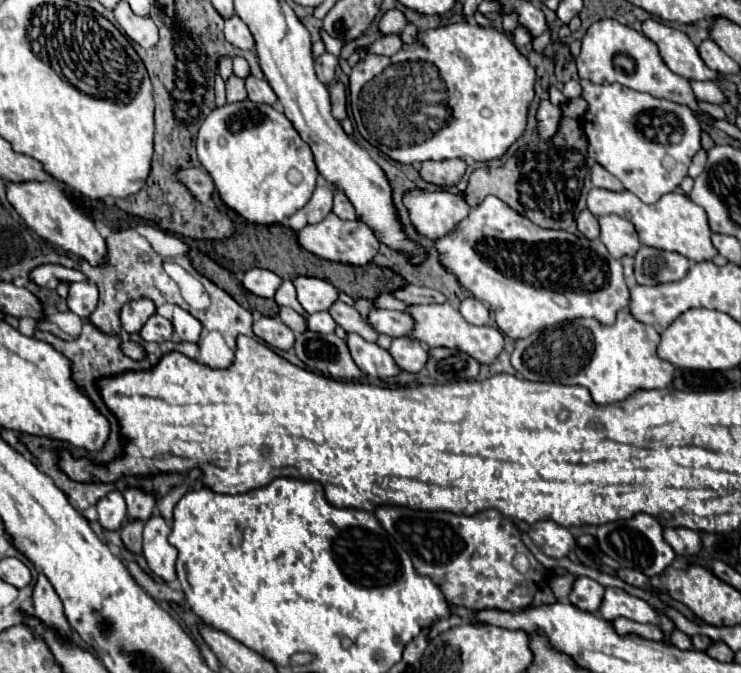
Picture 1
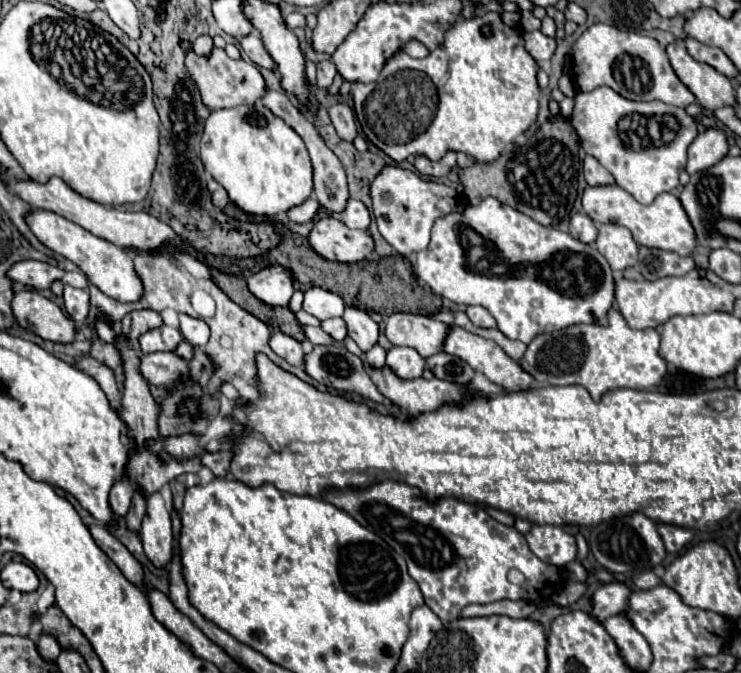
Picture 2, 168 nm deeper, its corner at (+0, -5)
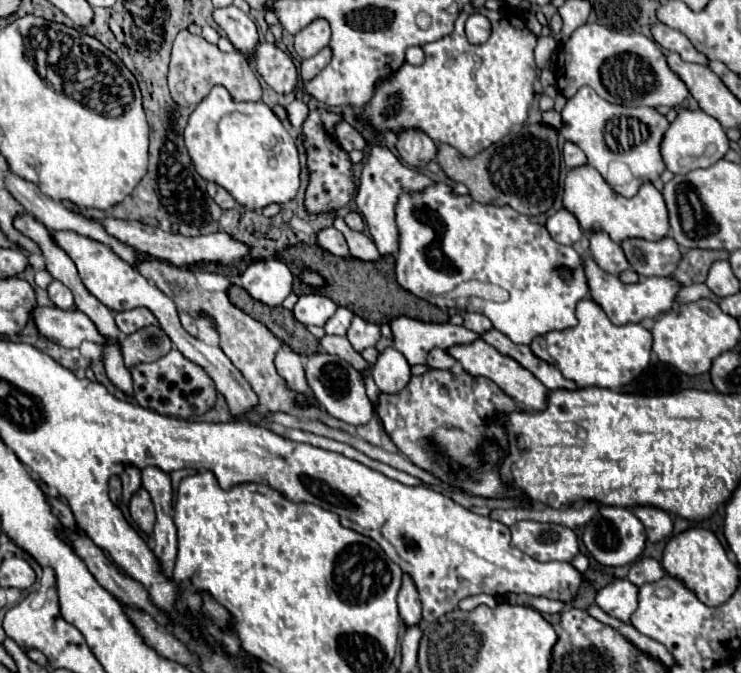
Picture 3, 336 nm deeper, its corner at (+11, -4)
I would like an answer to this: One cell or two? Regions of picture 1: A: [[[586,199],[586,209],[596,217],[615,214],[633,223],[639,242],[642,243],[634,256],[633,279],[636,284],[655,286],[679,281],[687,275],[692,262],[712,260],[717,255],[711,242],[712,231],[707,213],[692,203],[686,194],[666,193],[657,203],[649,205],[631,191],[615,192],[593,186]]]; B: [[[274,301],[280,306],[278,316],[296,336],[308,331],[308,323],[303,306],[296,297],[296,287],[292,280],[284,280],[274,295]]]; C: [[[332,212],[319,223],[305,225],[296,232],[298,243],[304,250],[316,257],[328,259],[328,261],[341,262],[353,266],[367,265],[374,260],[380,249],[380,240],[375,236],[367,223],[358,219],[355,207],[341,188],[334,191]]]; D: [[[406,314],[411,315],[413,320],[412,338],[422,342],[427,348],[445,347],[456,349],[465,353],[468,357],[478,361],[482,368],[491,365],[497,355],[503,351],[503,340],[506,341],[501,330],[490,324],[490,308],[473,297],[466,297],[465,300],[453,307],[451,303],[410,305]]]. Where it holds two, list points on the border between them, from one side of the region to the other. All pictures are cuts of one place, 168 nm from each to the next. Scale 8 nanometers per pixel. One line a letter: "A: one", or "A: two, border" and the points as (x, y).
A: two, border (642, 246), (647, 245), (678, 252), (691, 262)
B: two, border (280, 307), (290, 306), (304, 313)
C: two, border (332, 212), (343, 219), (357, 218)
D: two, border (458, 308), (457, 310), (460, 314), (472, 324), (489, 324)

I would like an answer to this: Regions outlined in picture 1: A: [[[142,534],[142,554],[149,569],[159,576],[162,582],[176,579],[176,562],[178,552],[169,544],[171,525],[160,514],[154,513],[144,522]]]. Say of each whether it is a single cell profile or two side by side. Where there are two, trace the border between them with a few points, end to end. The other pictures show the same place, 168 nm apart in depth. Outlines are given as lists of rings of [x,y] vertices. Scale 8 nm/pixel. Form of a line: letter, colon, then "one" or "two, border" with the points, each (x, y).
A: one

